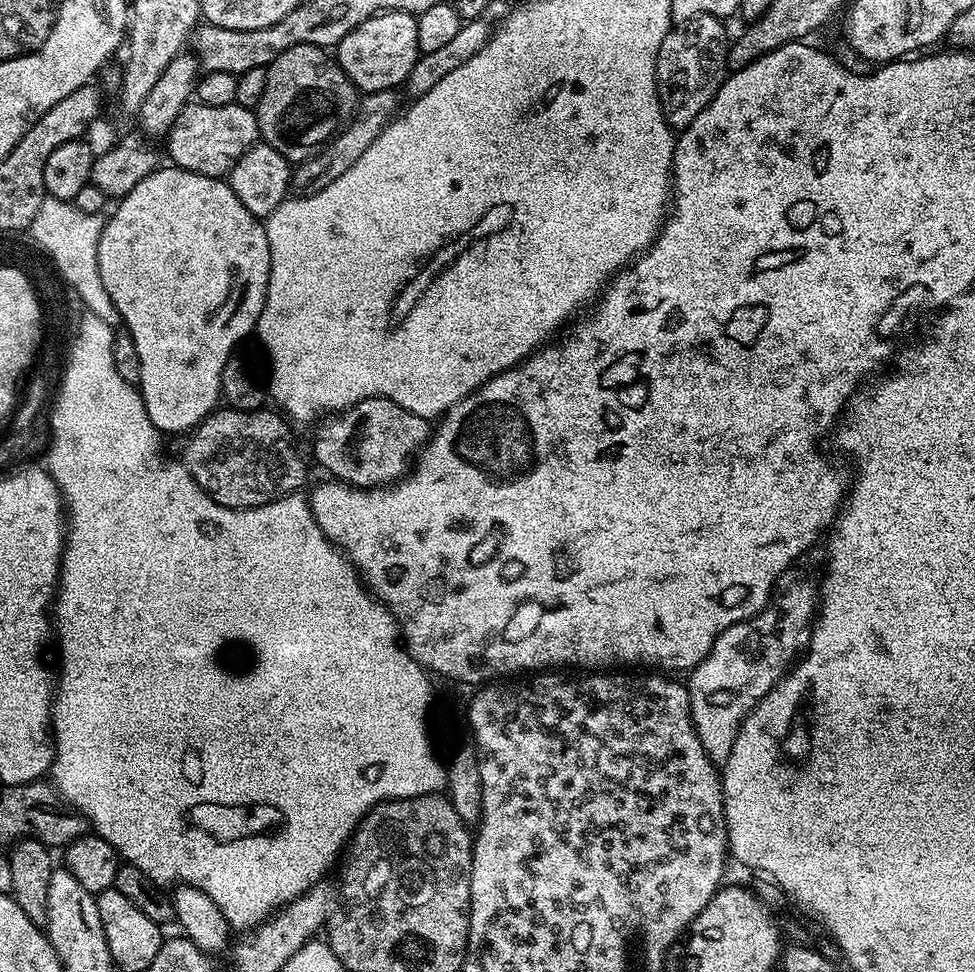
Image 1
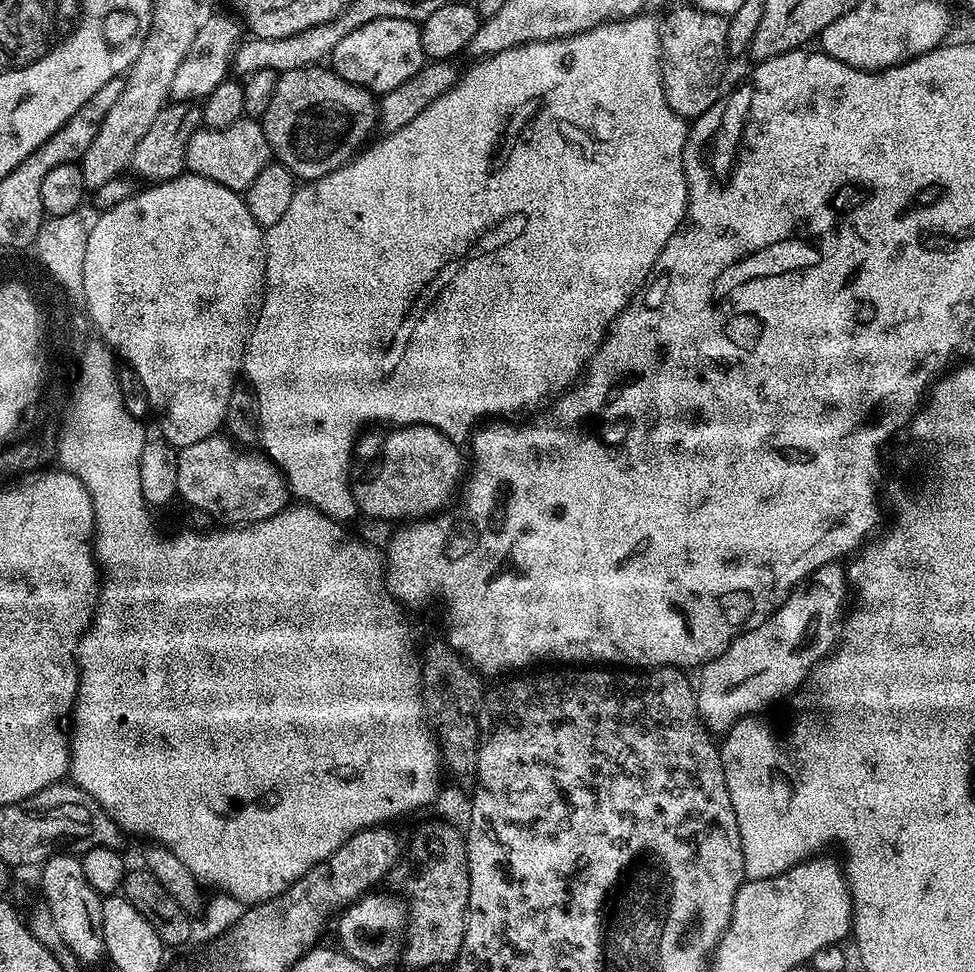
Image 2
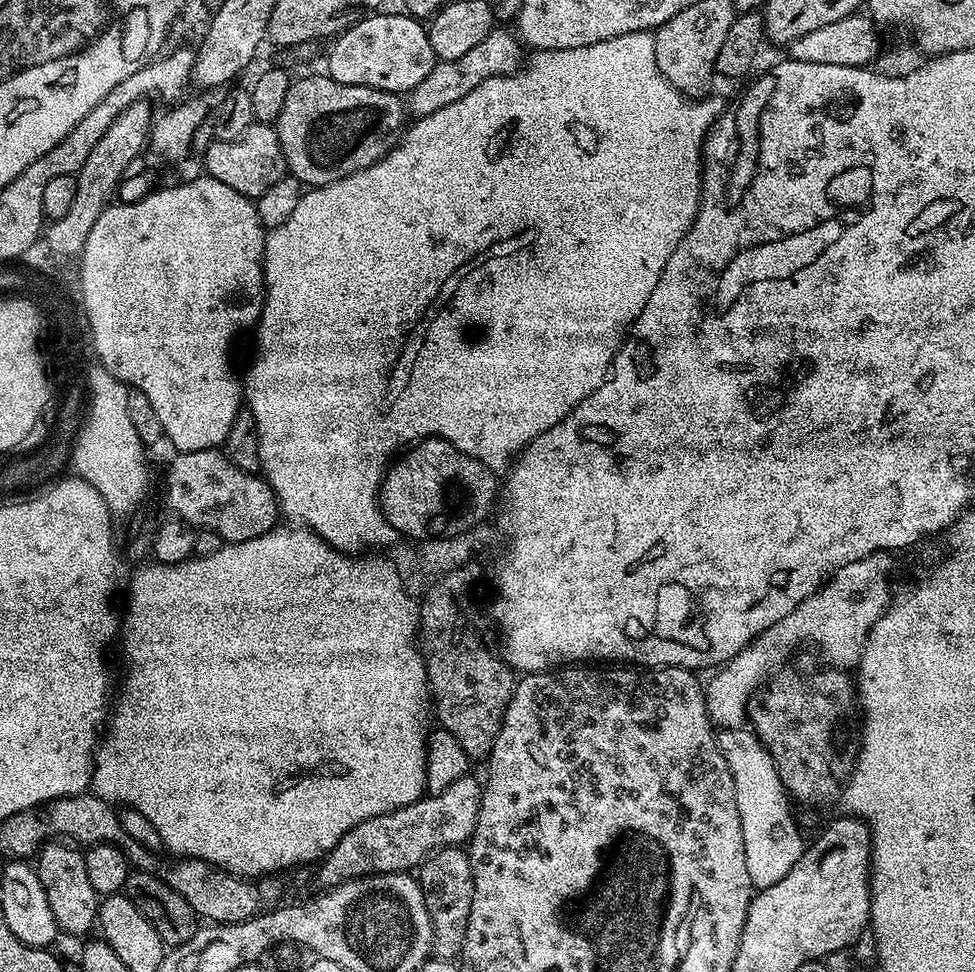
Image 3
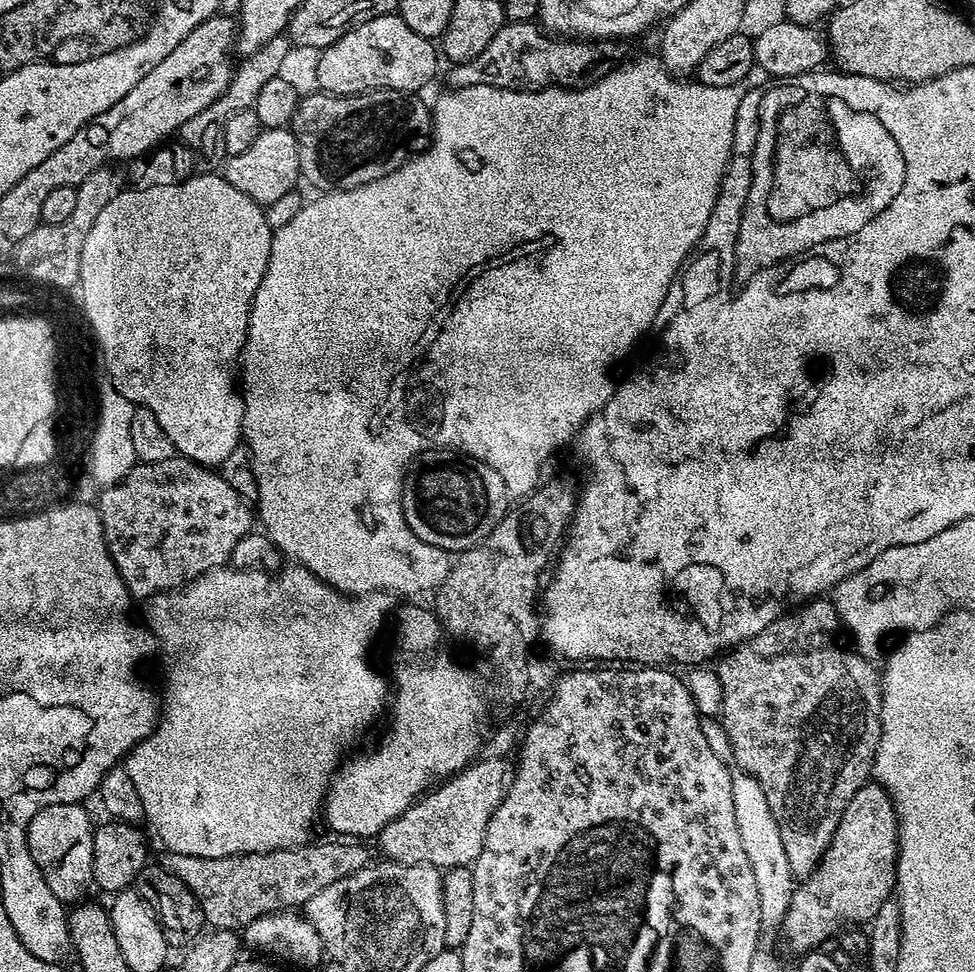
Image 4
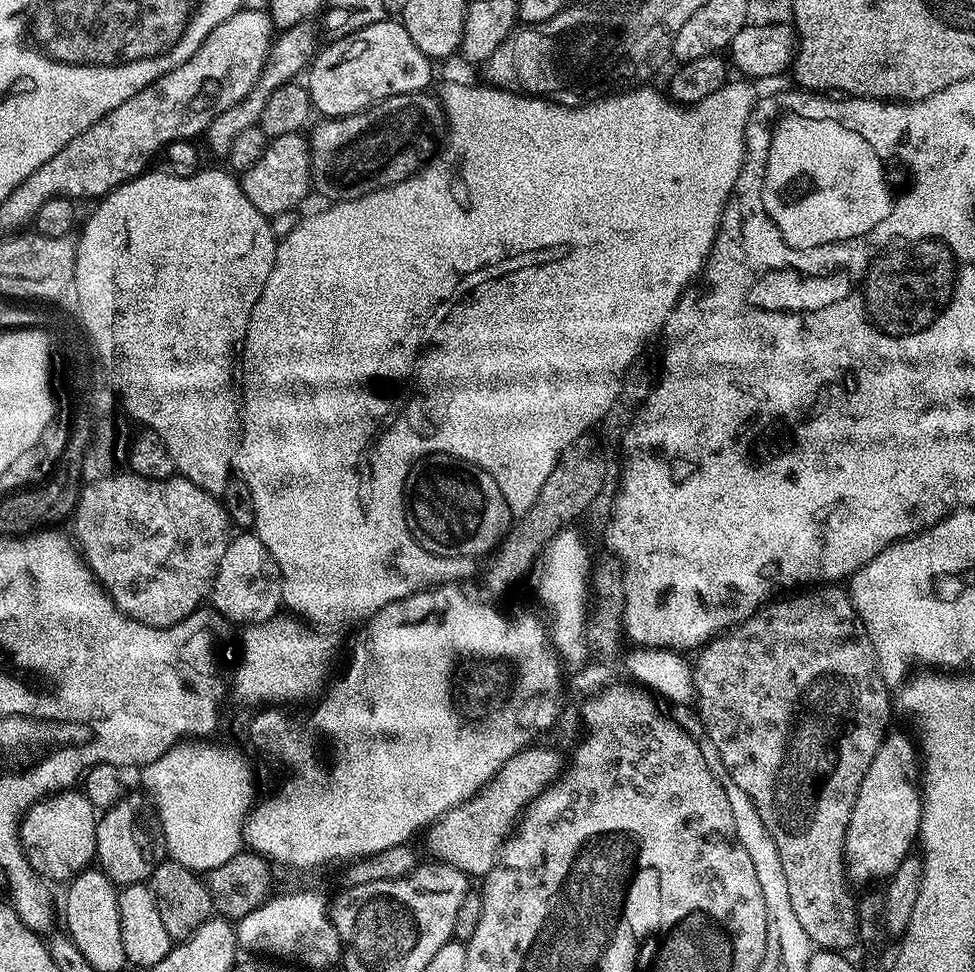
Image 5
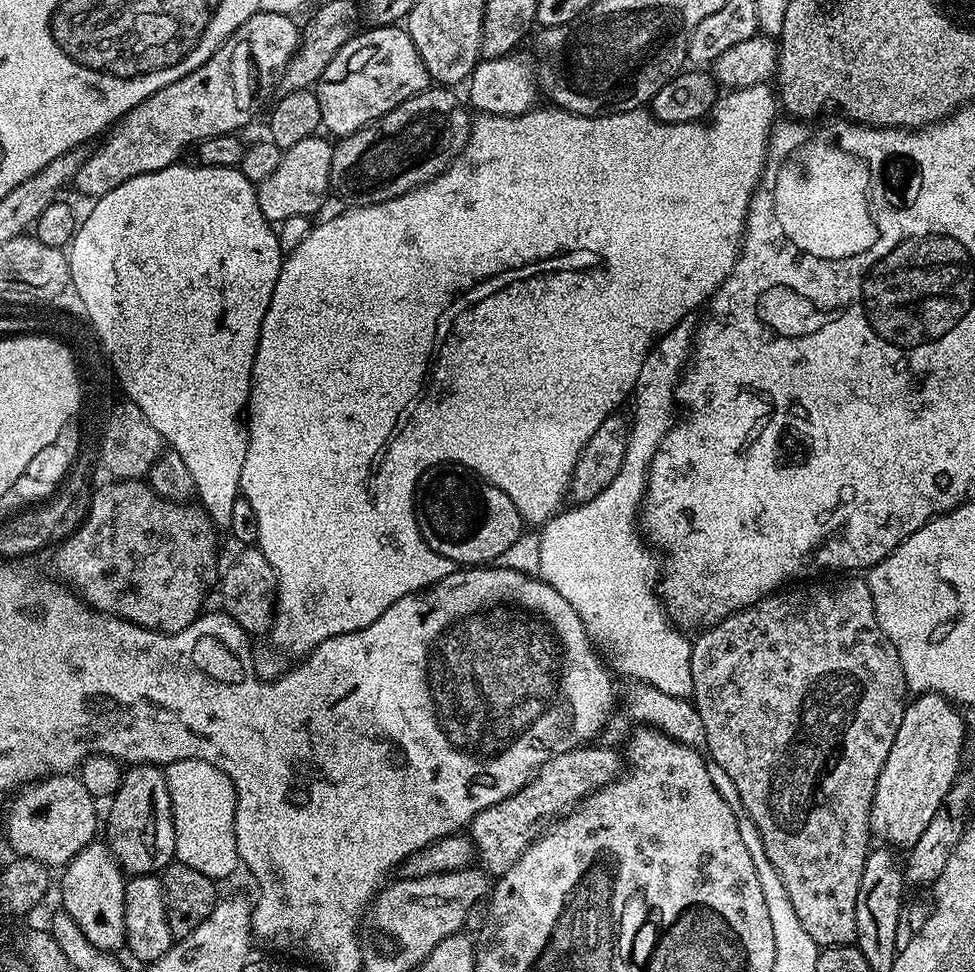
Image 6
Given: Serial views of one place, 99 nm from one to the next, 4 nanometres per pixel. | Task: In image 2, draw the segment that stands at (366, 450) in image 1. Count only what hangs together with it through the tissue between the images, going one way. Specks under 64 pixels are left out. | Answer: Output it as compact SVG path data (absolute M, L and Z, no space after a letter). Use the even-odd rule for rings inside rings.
M409 424L394 432L392 448L388 444L380 448L380 465L376 473L369 480L360 480L357 484L355 481L350 495L361 513L376 520L406 522L431 517L453 499L466 468L465 457L464 460L460 457L457 441L428 424Z

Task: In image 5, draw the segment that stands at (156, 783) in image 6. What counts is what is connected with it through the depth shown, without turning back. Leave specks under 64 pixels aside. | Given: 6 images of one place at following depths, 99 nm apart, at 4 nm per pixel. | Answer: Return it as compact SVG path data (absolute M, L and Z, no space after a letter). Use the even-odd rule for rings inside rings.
M123 798L97 819L95 863L117 886L142 884L152 875L152 836L144 829L144 808L138 801Z

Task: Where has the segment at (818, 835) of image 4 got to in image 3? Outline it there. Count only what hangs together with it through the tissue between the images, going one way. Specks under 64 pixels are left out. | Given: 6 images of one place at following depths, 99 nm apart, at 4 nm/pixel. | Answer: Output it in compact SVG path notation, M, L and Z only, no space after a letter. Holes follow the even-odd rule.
M784 666L752 697L747 719L768 751L793 801L820 808L841 795L858 755L852 723L858 720L858 693L847 671L828 666L825 672L799 672Z

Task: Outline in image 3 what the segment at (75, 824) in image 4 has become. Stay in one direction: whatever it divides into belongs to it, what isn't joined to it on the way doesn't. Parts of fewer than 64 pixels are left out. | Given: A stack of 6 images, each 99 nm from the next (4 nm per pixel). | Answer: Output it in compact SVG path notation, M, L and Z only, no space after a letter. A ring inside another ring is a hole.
M49 842L38 853L36 873L46 890L50 910L54 910L57 929L61 933L84 938L97 927L100 914L100 900L94 886L90 886L90 877L86 874L84 852L68 842ZM72 847L72 848L71 848ZM88 932L88 933L87 933Z

